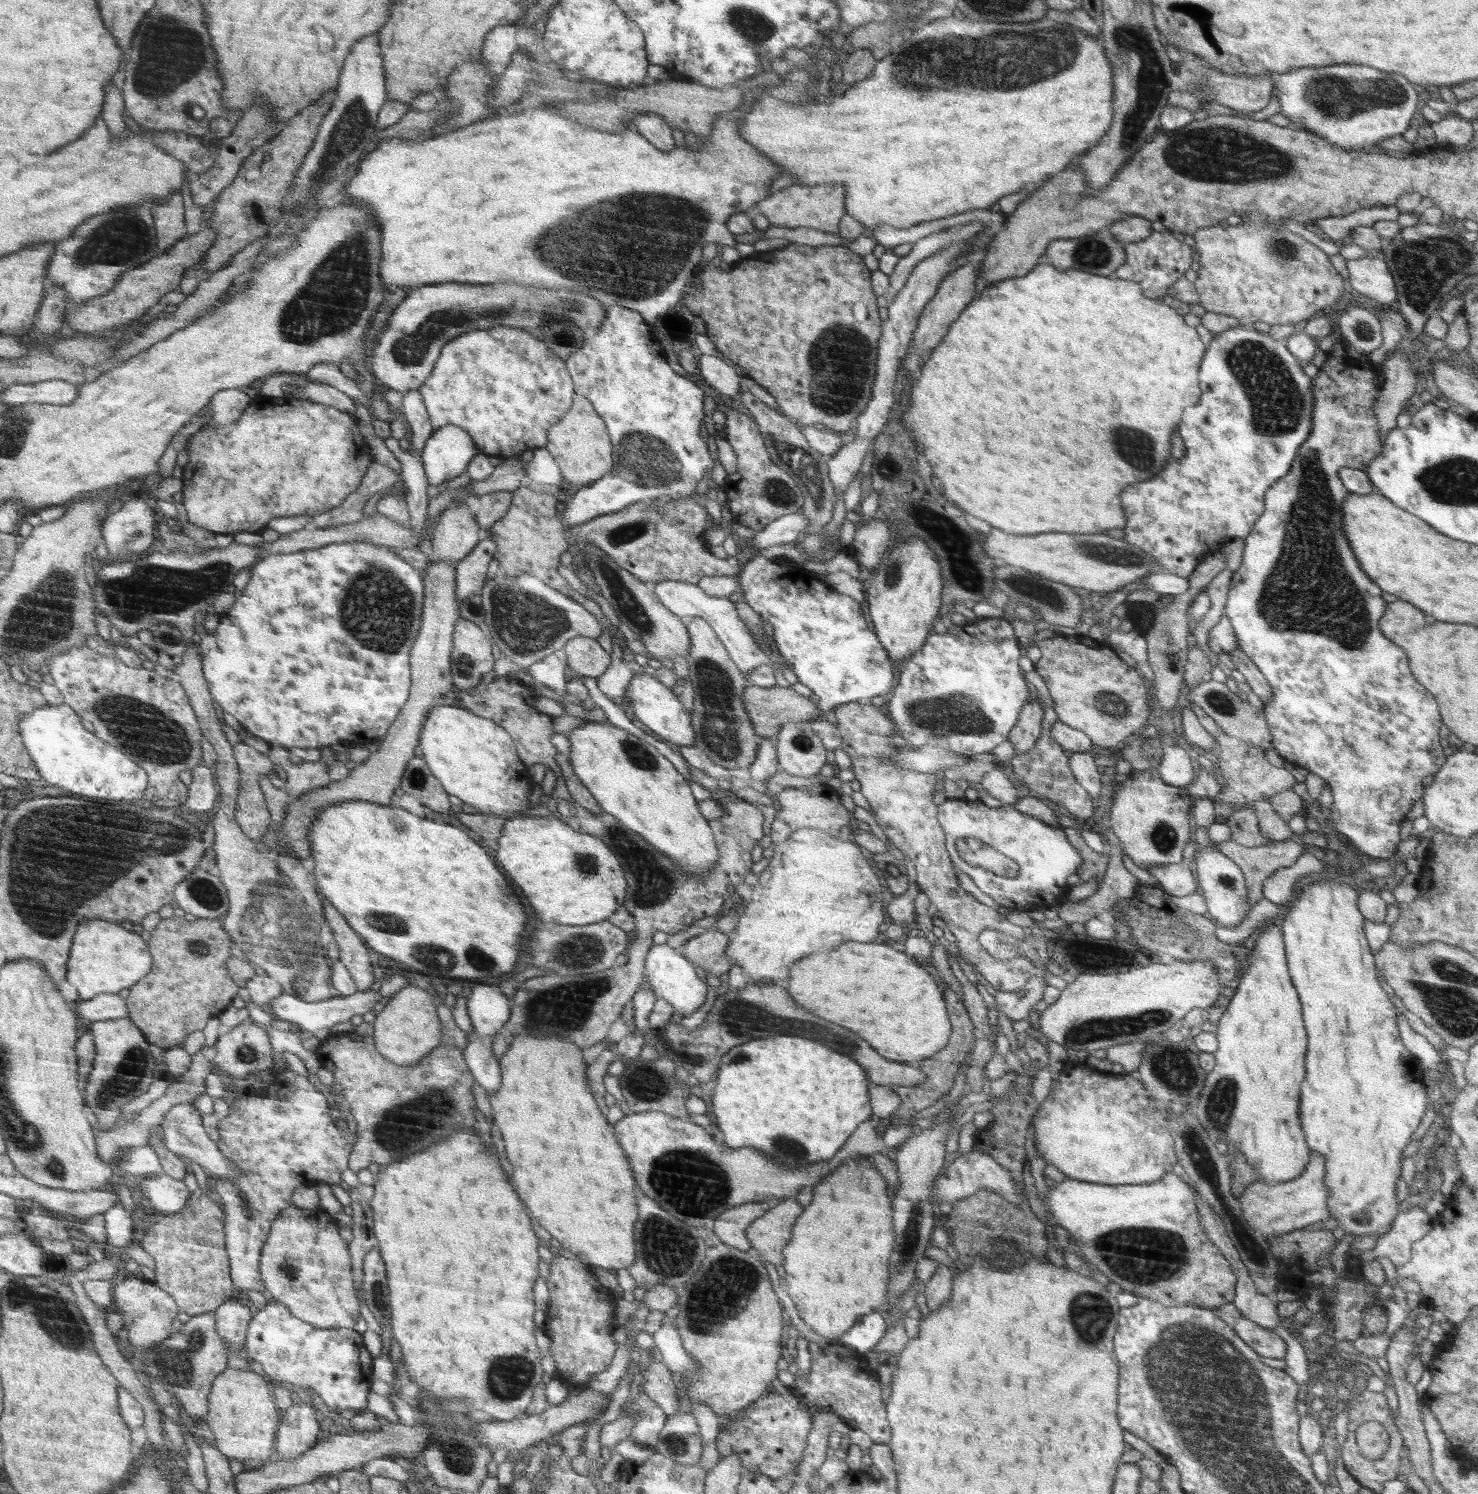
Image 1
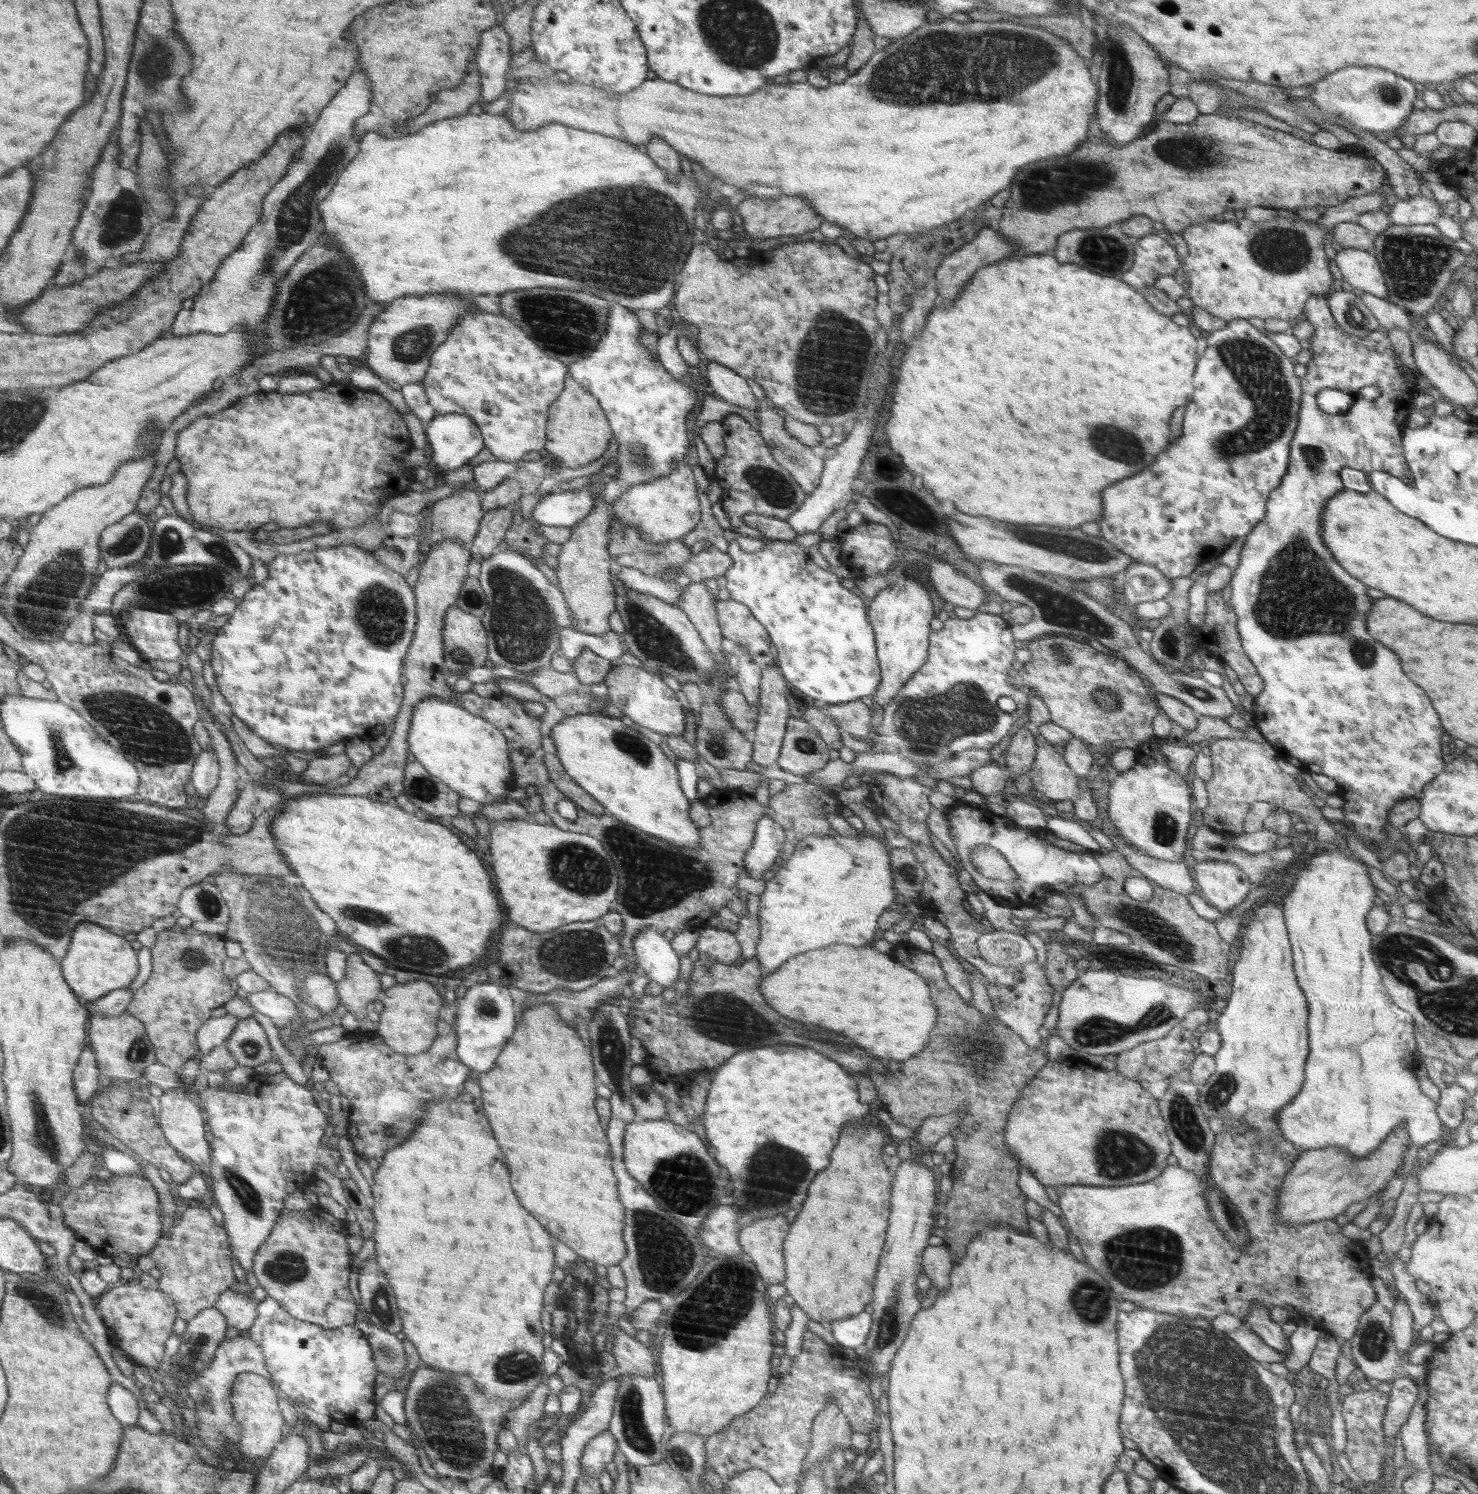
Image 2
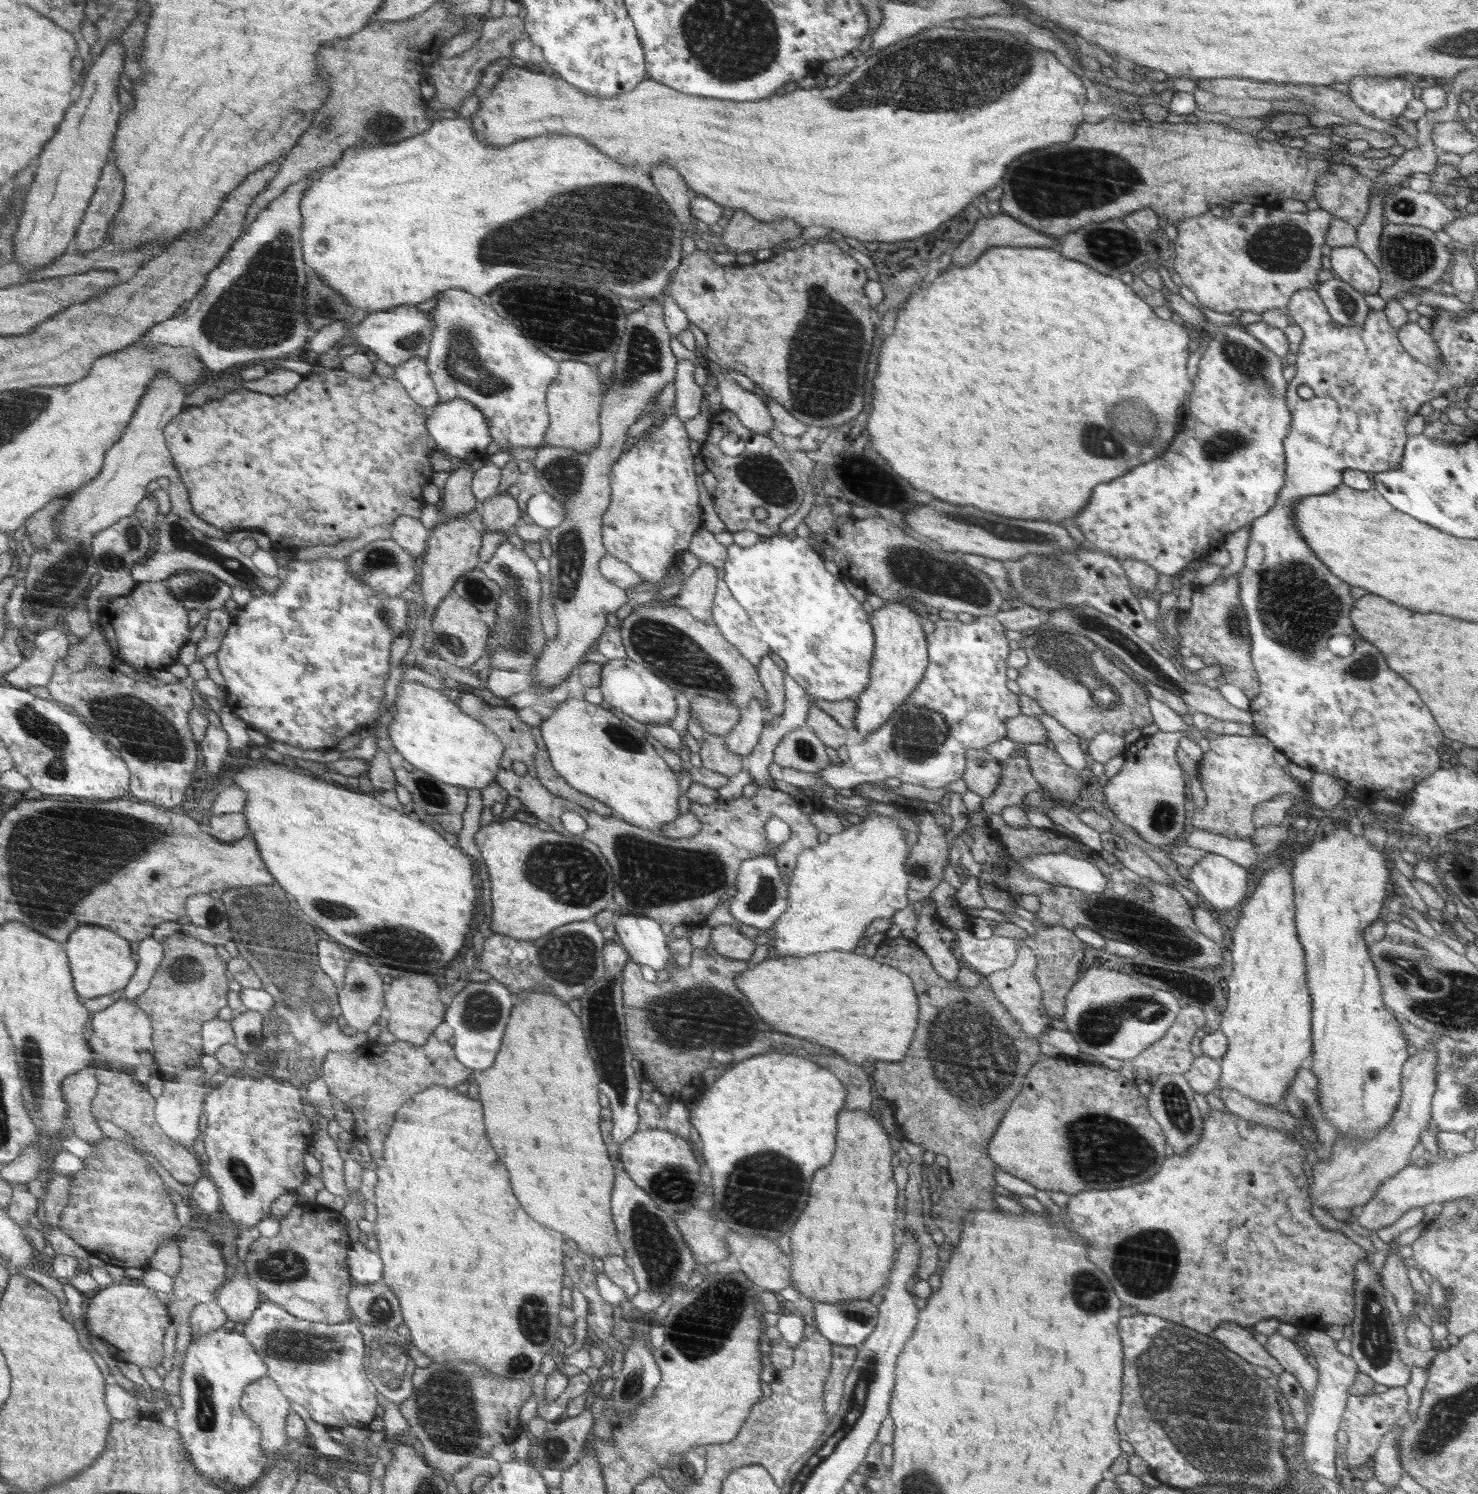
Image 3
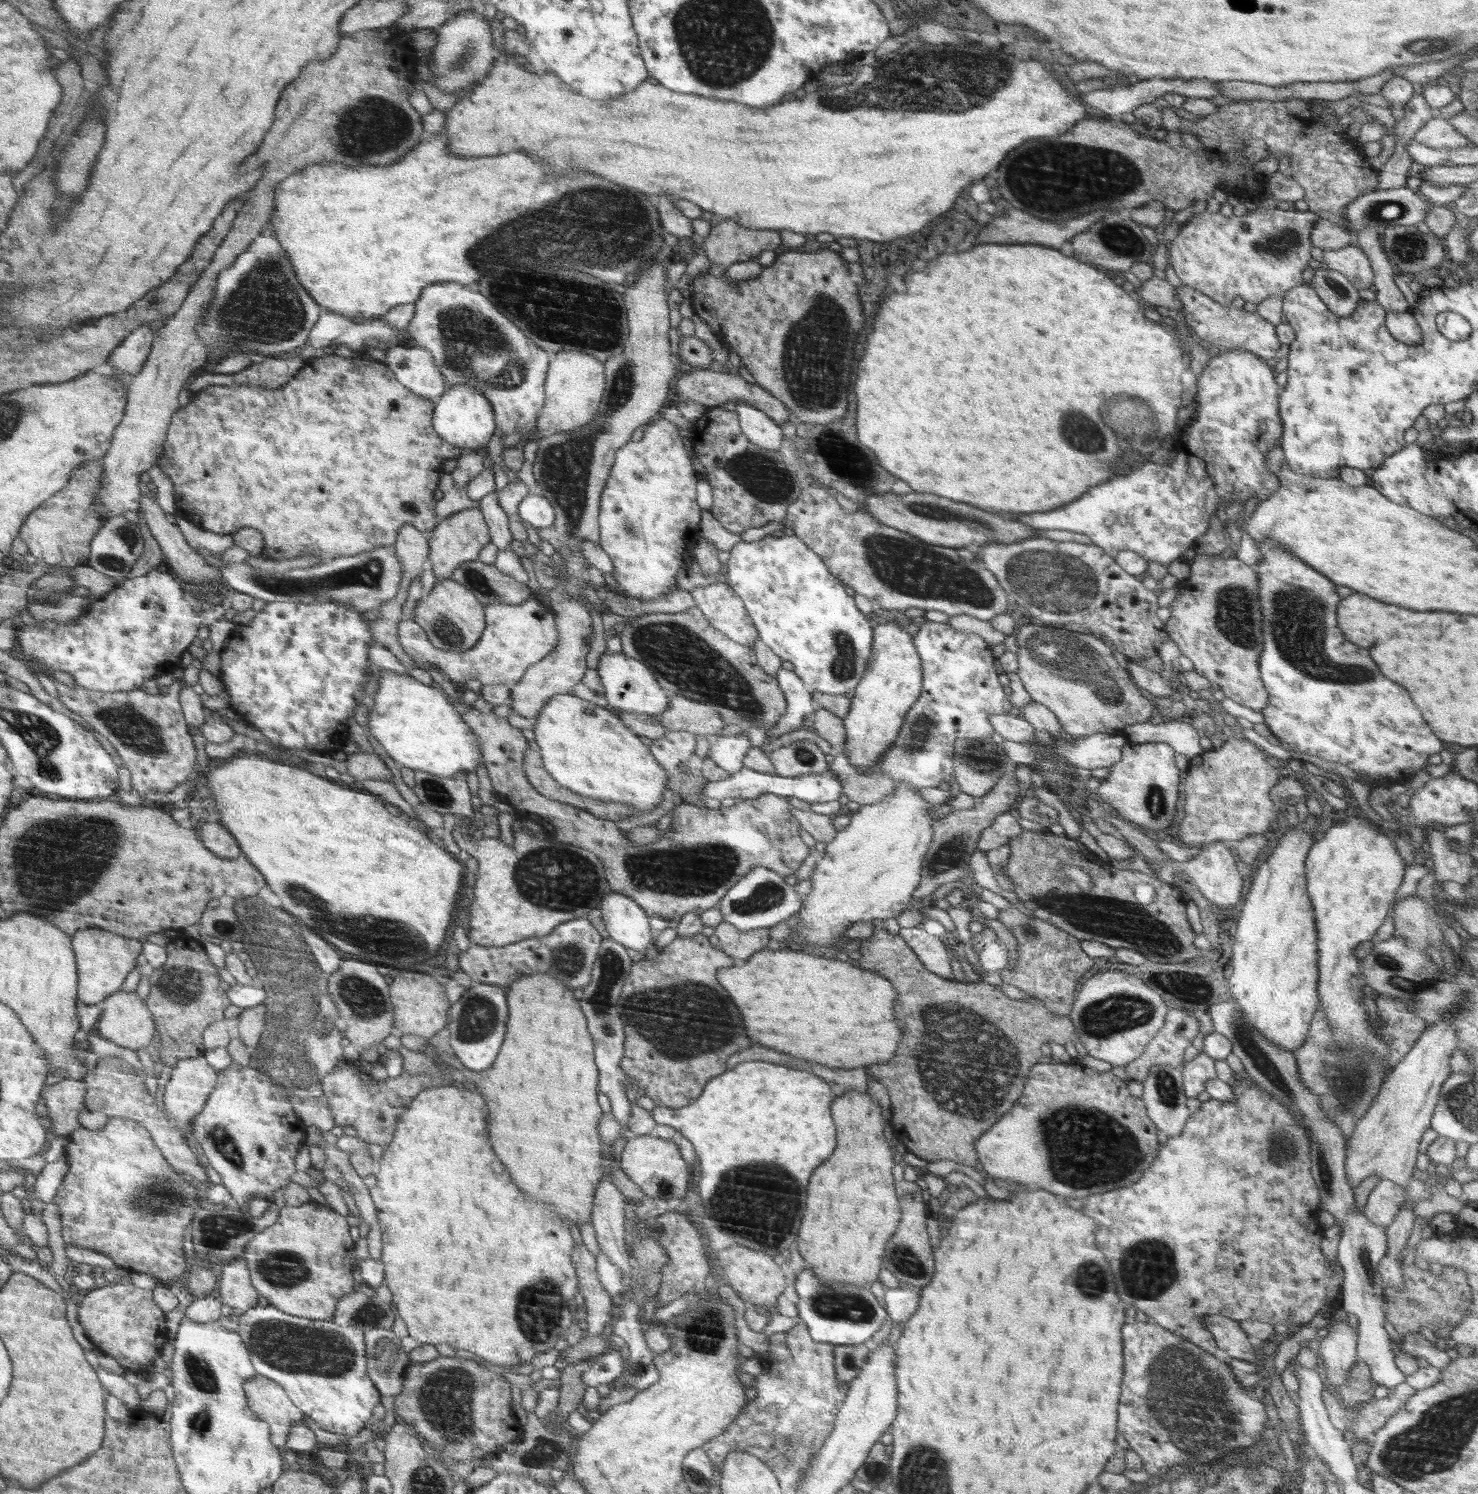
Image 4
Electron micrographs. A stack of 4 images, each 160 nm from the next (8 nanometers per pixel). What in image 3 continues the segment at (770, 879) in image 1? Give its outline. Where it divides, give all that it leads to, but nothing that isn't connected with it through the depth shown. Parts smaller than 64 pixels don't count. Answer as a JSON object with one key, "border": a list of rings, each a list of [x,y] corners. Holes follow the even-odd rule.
{"border":[[[872,811],[871,815],[866,816],[866,818],[854,819],[854,824],[851,827],[843,829],[843,831],[838,834],[829,835],[828,840],[826,840],[824,844],[818,844],[818,846],[814,846],[812,849],[802,851],[802,853],[798,855],[796,869],[794,869],[792,874],[789,874],[791,880],[787,886],[789,893],[786,900],[786,904],[788,904],[786,912],[771,926],[774,928],[774,937],[772,938],[774,944],[772,944],[772,946],[770,945],[771,957],[808,956],[808,954],[814,954],[814,952],[830,952],[830,950],[842,950],[842,952],[846,952],[846,950],[852,950],[852,948],[856,946],[856,942],[858,942],[862,936],[865,936],[866,930],[872,922],[879,919],[891,919],[892,916],[896,915],[896,912],[911,906],[910,901],[907,899],[908,883],[910,883],[910,880],[908,880],[906,868],[904,868],[910,847],[906,843],[906,840],[904,840],[903,830],[898,819],[894,820],[894,818]]]}

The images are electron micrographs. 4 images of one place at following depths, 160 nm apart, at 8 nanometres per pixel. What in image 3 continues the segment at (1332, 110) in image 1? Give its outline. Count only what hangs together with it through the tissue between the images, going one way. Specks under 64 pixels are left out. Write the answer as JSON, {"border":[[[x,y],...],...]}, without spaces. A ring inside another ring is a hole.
{"border":[[[1355,76],[1352,80],[1344,82],[1350,88],[1348,96],[1366,114],[1375,116],[1377,119],[1393,122],[1397,117],[1402,116],[1408,102],[1414,100],[1414,87],[1412,83],[1402,76]]]}

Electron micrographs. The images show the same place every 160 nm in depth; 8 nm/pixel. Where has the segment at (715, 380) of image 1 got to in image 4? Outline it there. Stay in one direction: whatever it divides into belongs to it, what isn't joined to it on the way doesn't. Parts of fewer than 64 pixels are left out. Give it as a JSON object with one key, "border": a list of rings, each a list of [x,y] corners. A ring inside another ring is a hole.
{"border":[[[736,403],[735,412],[740,415],[743,433],[753,444],[774,451],[784,450],[781,447],[783,432],[772,417],[746,403]]]}

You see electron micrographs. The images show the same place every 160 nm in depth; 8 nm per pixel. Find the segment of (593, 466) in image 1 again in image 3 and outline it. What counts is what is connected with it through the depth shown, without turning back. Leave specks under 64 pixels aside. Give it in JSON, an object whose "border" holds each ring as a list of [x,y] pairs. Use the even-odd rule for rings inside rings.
{"border":[[[560,362],[558,376],[548,386],[546,408],[549,415],[548,430],[544,441],[546,445],[572,448],[580,453],[590,452],[602,439],[602,412],[604,390],[600,376],[582,362]]]}

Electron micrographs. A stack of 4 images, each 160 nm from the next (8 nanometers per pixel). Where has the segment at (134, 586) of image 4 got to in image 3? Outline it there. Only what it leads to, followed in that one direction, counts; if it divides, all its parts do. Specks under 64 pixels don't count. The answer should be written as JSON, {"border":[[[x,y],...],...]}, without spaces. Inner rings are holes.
{"border":[[[166,581],[139,583],[132,594],[113,597],[111,602],[102,608],[100,624],[115,657],[114,663],[124,662],[138,670],[147,671],[166,669],[180,662],[182,648],[191,641],[193,633],[191,610],[172,592]]]}

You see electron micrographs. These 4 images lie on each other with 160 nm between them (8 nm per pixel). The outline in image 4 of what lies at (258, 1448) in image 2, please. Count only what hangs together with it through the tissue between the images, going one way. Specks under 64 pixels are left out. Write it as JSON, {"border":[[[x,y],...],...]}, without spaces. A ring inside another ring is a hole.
{"border":[[[257,1374],[245,1381],[243,1388],[248,1388],[247,1403],[252,1404],[251,1410],[255,1412],[256,1416],[263,1421],[267,1421],[270,1425],[272,1441],[277,1447],[282,1447],[284,1442],[288,1440],[291,1428],[296,1423],[302,1422],[306,1414],[300,1407],[296,1408],[296,1404],[287,1395],[286,1390],[283,1389],[282,1385],[277,1384],[275,1380],[270,1380],[261,1374]]]}

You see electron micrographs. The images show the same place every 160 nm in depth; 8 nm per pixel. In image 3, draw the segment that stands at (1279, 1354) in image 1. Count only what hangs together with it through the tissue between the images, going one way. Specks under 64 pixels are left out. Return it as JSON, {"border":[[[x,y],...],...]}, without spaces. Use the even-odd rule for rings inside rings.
{"border":[[[1233,1323],[1220,1324],[1211,1336],[1224,1344],[1228,1351],[1242,1357],[1244,1361],[1268,1368],[1276,1378],[1284,1371],[1280,1363],[1268,1354],[1245,1327]]]}

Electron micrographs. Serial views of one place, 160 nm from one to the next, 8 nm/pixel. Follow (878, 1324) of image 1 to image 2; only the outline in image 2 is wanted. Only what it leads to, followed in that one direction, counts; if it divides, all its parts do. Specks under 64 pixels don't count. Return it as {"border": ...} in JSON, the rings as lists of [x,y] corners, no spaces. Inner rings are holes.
{"border":[[[860,1312],[859,1315],[848,1317],[832,1323],[832,1335],[843,1348],[856,1349],[863,1347],[871,1333],[874,1318],[868,1312]]]}

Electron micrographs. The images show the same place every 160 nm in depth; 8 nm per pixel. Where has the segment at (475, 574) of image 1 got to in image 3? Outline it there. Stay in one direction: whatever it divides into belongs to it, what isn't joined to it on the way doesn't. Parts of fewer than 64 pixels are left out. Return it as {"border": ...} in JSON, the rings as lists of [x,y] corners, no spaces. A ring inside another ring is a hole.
{"border":[[[499,492],[479,507],[480,516],[483,518],[484,529],[480,532],[497,532],[498,530],[513,530],[521,523],[521,512],[517,500],[508,492]]]}

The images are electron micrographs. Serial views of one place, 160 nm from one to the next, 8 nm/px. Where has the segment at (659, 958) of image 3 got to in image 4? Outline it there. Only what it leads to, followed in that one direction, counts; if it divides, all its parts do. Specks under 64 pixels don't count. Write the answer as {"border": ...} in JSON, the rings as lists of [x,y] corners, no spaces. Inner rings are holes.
{"border":[[[611,891],[600,904],[608,936],[626,948],[648,952],[656,933],[650,928],[650,917],[635,900]]]}

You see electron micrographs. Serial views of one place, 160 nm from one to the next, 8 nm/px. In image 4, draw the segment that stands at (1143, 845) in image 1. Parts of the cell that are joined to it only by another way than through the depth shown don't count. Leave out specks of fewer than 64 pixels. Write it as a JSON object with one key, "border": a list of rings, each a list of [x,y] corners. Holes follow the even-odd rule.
{"border":[[[1128,741],[1122,748],[1121,759],[1110,767],[1108,776],[1100,780],[1100,786],[1095,790],[1097,796],[1113,806],[1119,812],[1120,818],[1129,820],[1135,826],[1139,825],[1150,830],[1166,830],[1174,818],[1178,784],[1182,775],[1175,765],[1174,754],[1176,751],[1165,742],[1136,744]]]}

